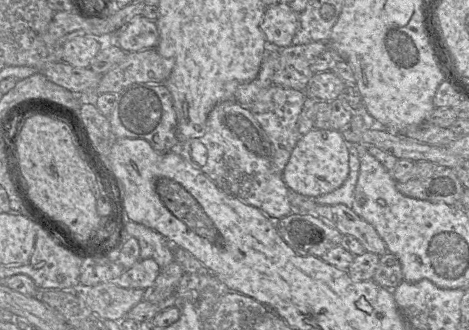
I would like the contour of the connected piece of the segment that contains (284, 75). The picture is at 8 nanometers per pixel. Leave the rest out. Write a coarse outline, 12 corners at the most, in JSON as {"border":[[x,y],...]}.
{"border":[[328,43],[281,48],[273,84],[304,91]]}

